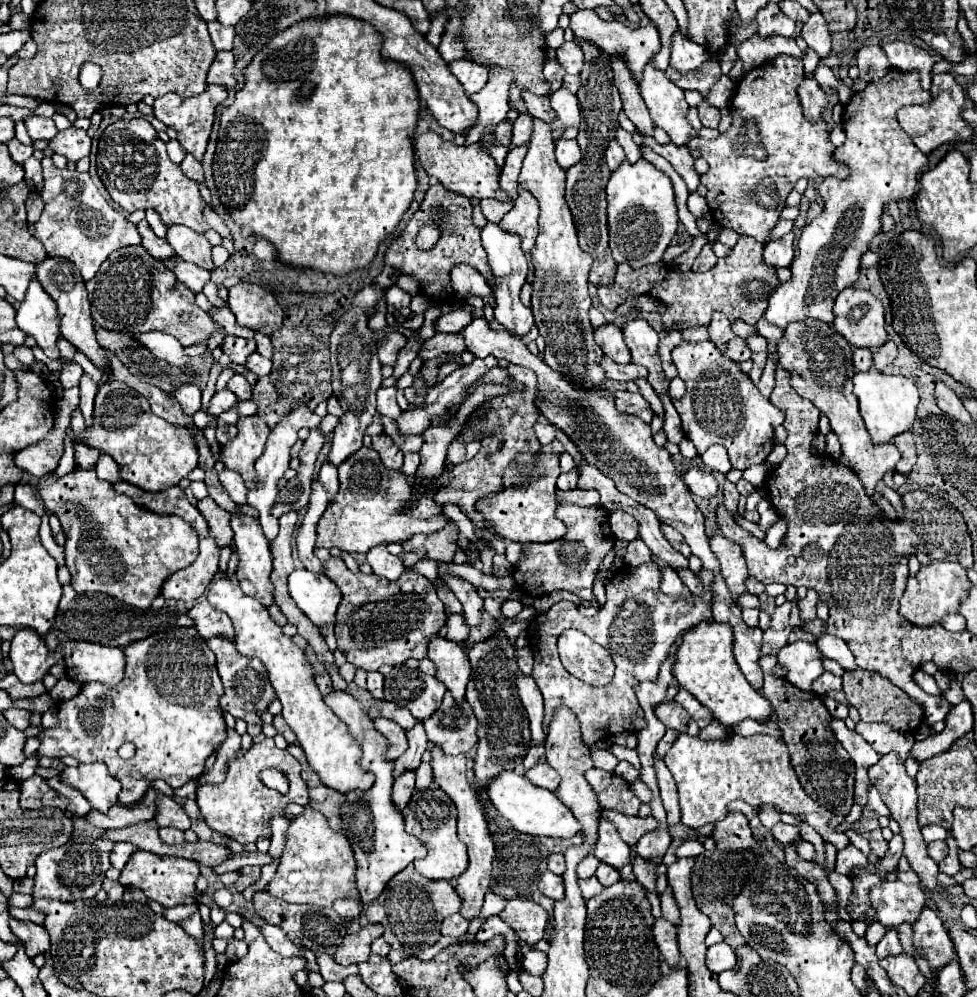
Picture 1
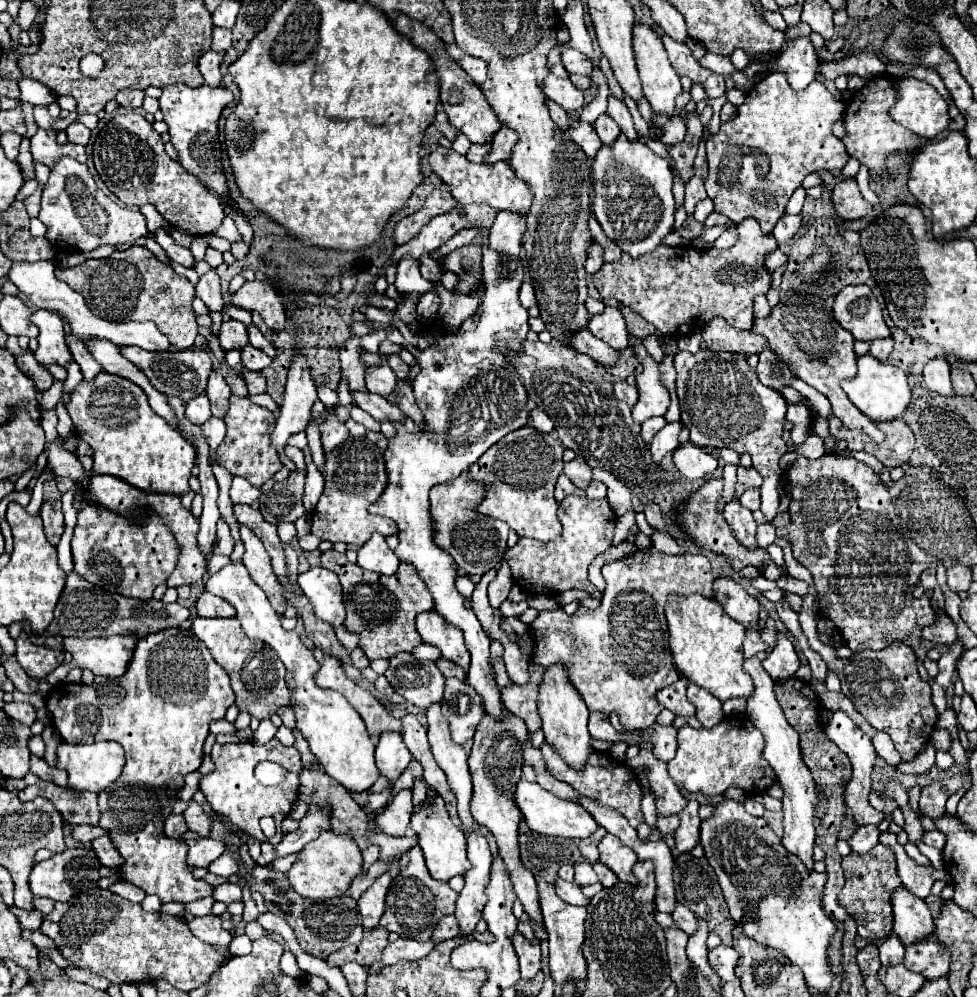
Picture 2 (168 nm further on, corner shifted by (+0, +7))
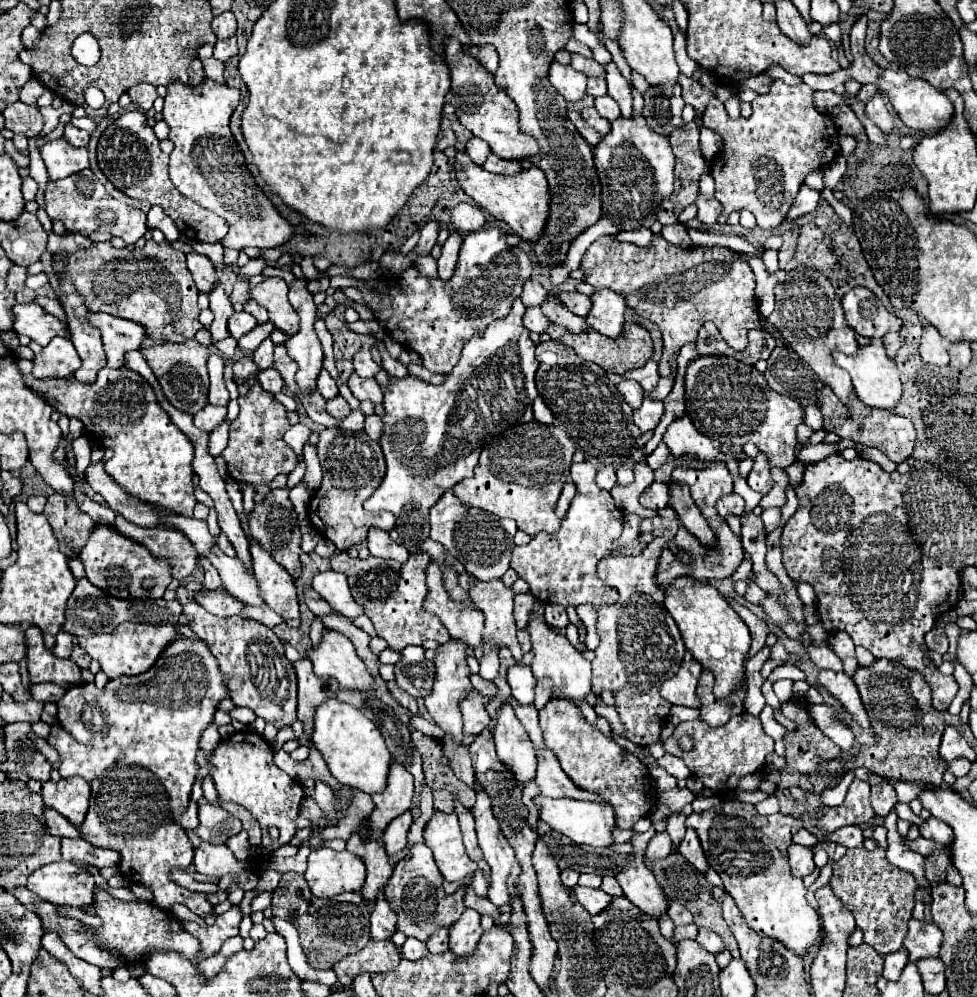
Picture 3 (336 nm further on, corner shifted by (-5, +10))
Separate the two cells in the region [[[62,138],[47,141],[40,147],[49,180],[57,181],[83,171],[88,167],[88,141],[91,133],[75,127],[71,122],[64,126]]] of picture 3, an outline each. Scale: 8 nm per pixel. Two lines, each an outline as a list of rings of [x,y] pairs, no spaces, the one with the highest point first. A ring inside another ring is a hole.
[[[71,122],[64,126],[64,138],[68,138],[75,147],[87,147],[91,133],[75,127]]]
[[[68,138],[47,141],[39,149],[49,180],[57,181],[88,167],[88,149],[75,147]]]

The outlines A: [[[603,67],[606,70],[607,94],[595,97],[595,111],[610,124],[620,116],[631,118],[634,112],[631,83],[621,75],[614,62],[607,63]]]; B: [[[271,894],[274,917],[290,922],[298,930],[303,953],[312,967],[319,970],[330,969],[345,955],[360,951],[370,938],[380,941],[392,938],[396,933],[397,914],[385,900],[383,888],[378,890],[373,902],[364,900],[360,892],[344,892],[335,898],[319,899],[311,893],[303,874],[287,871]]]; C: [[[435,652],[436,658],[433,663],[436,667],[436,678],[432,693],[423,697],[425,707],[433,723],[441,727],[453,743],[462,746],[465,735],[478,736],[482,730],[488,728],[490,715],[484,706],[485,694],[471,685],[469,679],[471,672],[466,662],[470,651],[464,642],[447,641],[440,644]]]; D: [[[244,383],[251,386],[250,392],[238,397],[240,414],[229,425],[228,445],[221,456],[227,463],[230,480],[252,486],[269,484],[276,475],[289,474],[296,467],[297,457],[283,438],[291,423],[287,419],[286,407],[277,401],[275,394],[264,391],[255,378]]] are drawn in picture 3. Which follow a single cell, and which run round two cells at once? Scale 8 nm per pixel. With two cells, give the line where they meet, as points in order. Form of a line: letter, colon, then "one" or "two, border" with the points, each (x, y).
A: two, border (607, 93), (618, 106), (621, 115)
B: two, border (371, 902), (368, 918), (371, 937)
C: two, border (472, 687), (458, 702), (462, 718), (462, 730), (465, 734)
D: one

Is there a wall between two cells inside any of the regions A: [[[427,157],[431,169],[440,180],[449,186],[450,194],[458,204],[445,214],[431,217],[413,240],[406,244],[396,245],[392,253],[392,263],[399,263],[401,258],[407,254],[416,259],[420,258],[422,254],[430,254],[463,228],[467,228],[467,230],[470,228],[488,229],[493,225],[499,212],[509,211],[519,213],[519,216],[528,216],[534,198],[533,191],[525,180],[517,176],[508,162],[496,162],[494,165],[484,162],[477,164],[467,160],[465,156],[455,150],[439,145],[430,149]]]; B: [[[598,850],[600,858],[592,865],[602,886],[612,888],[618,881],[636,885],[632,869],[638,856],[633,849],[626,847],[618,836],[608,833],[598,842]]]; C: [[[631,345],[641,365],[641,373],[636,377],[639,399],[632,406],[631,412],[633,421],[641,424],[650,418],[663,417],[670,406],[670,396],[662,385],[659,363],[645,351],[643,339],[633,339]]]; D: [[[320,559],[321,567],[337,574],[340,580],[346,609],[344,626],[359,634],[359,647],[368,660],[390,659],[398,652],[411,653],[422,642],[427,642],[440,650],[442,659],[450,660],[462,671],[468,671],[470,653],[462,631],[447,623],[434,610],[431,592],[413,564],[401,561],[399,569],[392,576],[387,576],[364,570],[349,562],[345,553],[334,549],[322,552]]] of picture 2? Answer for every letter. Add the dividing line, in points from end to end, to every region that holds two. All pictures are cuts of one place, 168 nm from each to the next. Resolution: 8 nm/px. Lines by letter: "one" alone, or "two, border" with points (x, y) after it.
A: two, border (458, 203), (471, 201), (486, 203), (498, 212)
B: two, border (598, 861), (601, 861), (618, 880)
C: one
D: two, border (433, 610), (421, 611), (415, 617), (416, 631), (423, 641)

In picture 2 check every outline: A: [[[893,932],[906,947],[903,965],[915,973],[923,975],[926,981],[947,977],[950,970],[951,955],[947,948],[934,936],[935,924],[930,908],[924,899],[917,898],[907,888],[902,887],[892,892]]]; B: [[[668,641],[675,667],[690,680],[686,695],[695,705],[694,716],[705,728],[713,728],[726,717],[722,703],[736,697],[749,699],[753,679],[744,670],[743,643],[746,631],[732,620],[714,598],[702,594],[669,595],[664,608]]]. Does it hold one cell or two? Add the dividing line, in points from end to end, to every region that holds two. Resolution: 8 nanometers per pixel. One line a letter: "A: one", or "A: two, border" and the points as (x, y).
A: two, border (933, 935), (919, 940), (905, 946)
B: two, border (690, 682), (693, 681), (704, 687), (722, 702)

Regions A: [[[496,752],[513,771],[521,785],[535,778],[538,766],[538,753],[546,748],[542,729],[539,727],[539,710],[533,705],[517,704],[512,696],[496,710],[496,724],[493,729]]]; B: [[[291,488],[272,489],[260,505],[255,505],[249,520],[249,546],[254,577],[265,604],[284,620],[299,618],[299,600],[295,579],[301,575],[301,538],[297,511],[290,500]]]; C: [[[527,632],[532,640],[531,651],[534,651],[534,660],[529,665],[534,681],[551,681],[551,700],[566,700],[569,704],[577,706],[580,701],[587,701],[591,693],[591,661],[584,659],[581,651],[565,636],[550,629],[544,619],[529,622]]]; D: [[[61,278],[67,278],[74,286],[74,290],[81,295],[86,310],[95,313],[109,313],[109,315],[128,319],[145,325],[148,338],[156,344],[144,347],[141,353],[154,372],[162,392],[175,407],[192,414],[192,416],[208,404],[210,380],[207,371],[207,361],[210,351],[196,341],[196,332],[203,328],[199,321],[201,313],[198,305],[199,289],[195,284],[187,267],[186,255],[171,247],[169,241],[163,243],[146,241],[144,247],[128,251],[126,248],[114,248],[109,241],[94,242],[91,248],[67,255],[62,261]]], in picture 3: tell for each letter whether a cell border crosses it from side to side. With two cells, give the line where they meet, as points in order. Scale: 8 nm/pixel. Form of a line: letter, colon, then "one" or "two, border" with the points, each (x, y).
A: two, border (507, 702), (514, 709), (516, 718), (523, 726), (532, 747), (537, 753)
B: two, border (251, 535), (271, 556), (294, 579)
C: one
D: two, border (194, 338), (188, 338), (183, 342), (161, 341), (156, 343)

